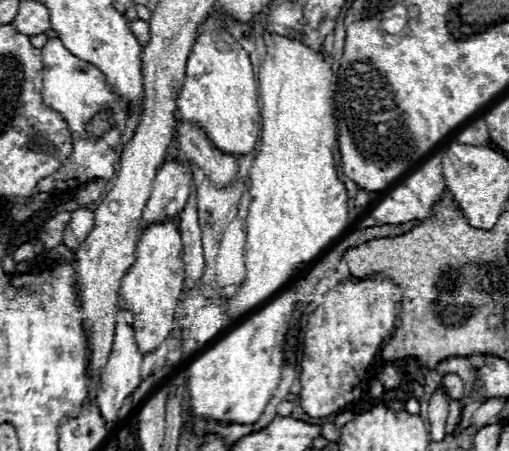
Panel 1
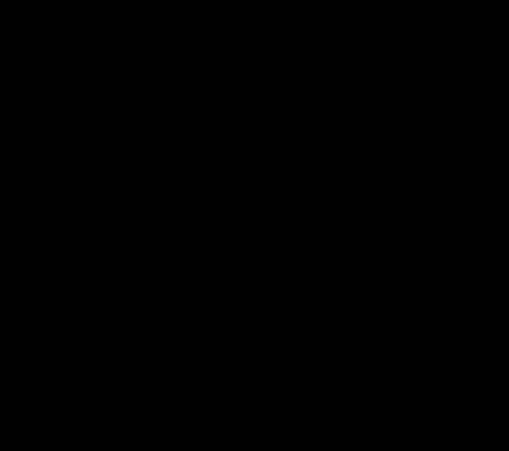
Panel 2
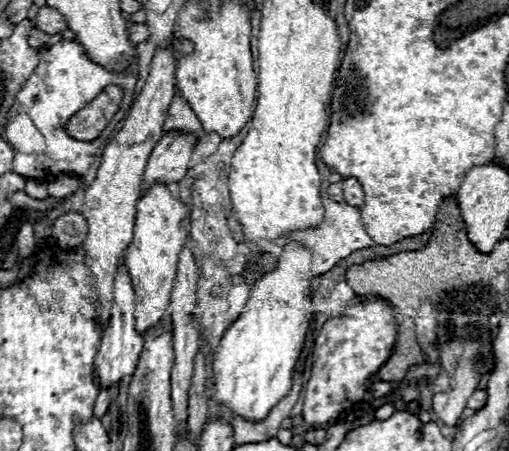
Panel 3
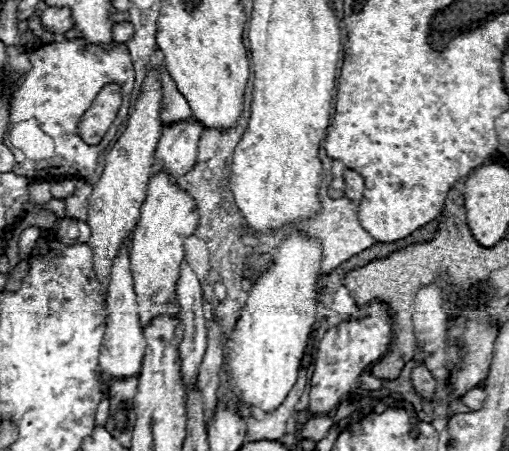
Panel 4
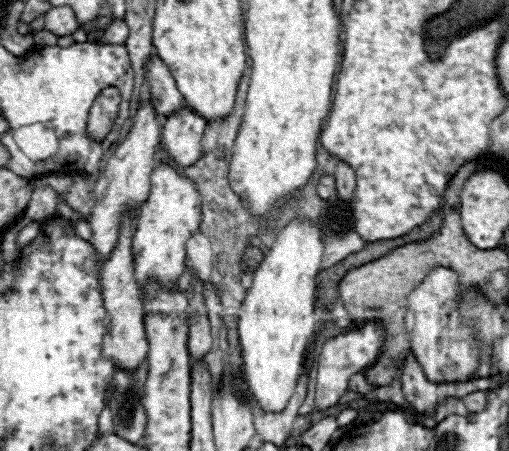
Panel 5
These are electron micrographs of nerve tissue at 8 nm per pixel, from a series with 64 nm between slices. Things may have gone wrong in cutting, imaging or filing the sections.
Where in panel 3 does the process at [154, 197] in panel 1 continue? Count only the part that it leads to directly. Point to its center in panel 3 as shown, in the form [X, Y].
[169, 163]

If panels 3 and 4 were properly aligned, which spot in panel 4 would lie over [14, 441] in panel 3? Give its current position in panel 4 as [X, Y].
[11, 437]

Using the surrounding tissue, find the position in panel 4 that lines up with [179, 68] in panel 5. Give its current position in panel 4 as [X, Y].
[182, 70]

